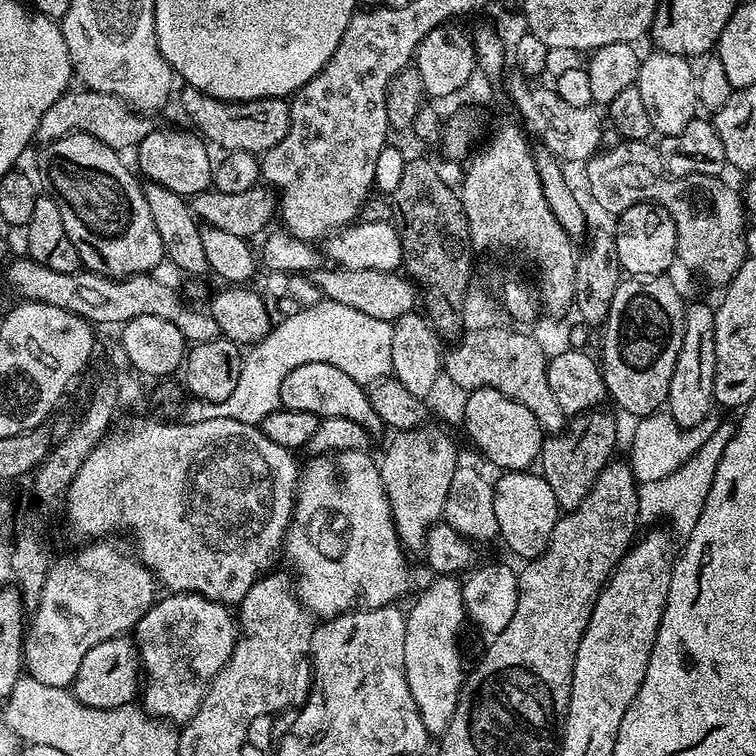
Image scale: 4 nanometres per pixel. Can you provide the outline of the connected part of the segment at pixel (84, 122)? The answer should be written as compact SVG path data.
M81 87L79 91L69 90L62 93L58 102L54 102L54 106L50 106L50 110L46 110L46 114L42 114L42 122L38 122L35 137L41 145L54 142L72 132L81 132L98 138L98 142L102 142L111 148L132 150L142 142L142 138L146 138L146 134L153 132L153 117L137 112L129 104L118 99L117 96L94 92L91 88L86 87Z

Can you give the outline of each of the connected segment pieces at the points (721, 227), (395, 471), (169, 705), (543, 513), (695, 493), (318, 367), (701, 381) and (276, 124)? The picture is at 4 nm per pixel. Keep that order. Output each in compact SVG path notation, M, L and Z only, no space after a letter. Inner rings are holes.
M625 140L616 142L613 148L605 147L591 156L585 170L591 198L597 200L605 209L617 214L635 204L651 202L662 205L670 214L670 218L674 218L677 261L681 265L684 263L690 271L697 272L706 283L727 286L734 278L734 274L738 274L750 252L748 240L744 237L746 213L741 193L737 189L735 192L730 185L723 184L720 176L706 174L675 176L662 162L659 147L652 145L651 148L650 145L648 140Z
M430 424L396 432L393 437L379 461L380 477L401 544L409 551L419 551L429 526L437 523L443 515L450 481L458 467L456 448L442 429Z
M174 592L164 594L146 610L134 629L136 648L140 652L142 665L142 707L150 716L163 718L173 725L183 726L198 710L204 701L212 679L226 666L230 654L236 645L238 620L233 609L226 604L219 604L205 596L193 592Z
M532 470L523 472L504 472L492 484L492 497L494 498L494 518L498 518L498 536L516 556L521 556L521 561L527 562L536 559L545 550L550 542L550 534L554 534L556 521L560 519L562 510L554 498L554 490L544 481L543 476Z
M720 423L714 430L714 434L710 435L709 440L680 468L664 478L659 478L658 481L641 483L638 488L640 520L644 522L646 520L656 520L652 522L672 520L671 531L677 537L680 535L680 538L686 538L690 535L702 514L702 506L706 506L706 494L710 494L710 486L714 486L714 473L718 471L718 462L722 462L722 454L735 432L735 423Z
M306 362L306 366L290 370L282 382L280 407L290 412L302 410L319 417L348 418L364 427L369 434L385 431L384 423L378 414L374 414L374 406L370 406L365 385L354 382L350 374L342 374L338 366L330 366L326 362Z
M710 303L691 304L684 309L682 350L678 350L678 362L674 362L674 374L670 374L670 390L666 412L678 426L688 429L696 426L714 409L714 318L716 309Z
M181 87L180 104L184 107L184 112L188 115L188 120L193 129L209 145L224 148L225 153L229 152L254 152L262 154L278 144L286 136L286 130L290 126L290 116L288 114L289 101L275 96L274 98L262 98L261 100L219 100L210 94L206 94L197 88Z

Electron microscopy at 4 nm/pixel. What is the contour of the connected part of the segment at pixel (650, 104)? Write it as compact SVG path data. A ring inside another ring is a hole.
M652 50L640 62L640 73L634 87L642 94L642 102L646 106L646 114L650 114L652 131L663 138L670 134L679 134L691 120L697 119L697 69L687 56L670 54Z

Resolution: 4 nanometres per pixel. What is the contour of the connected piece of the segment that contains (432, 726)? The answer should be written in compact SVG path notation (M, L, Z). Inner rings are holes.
M437 575L436 581L417 598L412 604L412 609L407 609L404 621L406 622L406 658L404 659L404 665L406 666L406 682L410 686L410 694L414 694L414 702L418 706L418 714L422 716L422 722L426 730L428 731L429 737L439 738L443 736L444 732L450 726L450 718L454 718L454 710L458 706L458 698L460 697L460 687L464 685L464 678L466 675L466 667L460 661L460 627L466 624L466 613L464 611L464 603L462 602L462 594L460 593L460 584L451 576Z

